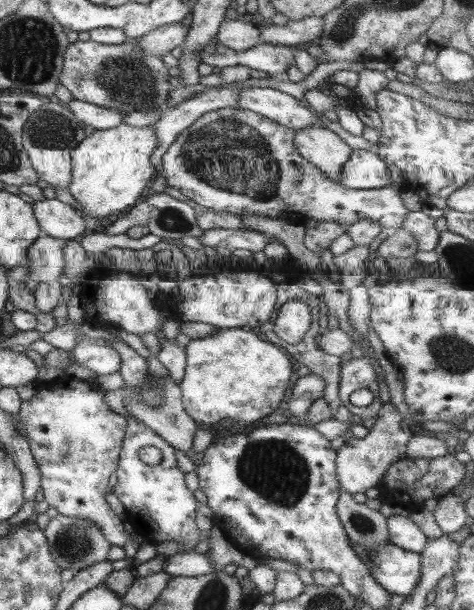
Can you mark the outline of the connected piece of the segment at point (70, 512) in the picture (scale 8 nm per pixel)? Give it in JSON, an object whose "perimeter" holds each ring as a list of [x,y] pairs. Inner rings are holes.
{"perimeter":[[[60,378],[46,384],[41,390],[26,401],[21,401],[20,412],[26,442],[31,456],[38,467],[43,501],[55,508],[57,514],[86,519],[100,527],[104,538],[112,545],[124,547],[129,541],[143,546],[145,540],[133,530],[130,534],[124,531],[122,521],[108,507],[105,495],[109,491],[108,478],[115,472],[119,460],[122,436],[126,430],[126,418],[110,411],[102,399],[102,389],[98,381],[84,381],[75,378]]]}

